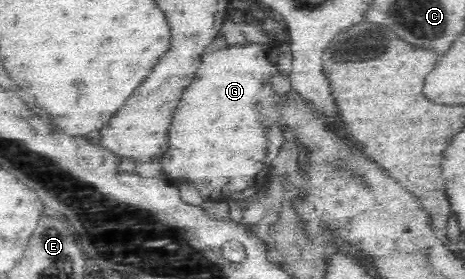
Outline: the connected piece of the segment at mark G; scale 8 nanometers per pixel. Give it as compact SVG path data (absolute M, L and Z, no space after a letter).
M248 42L246 46L236 44L224 49L206 52L202 56L202 70L198 70L196 80L184 90L182 102L176 110L176 118L170 126L170 150L166 152L166 158L162 160L164 174L168 174L176 184L180 184L180 178L187 180L200 192L202 201L222 202L228 201L236 192L254 186L249 181L254 181L266 166L266 138L260 124L260 118L256 114L256 94L268 76L278 70L278 43L270 42L268 46Z

